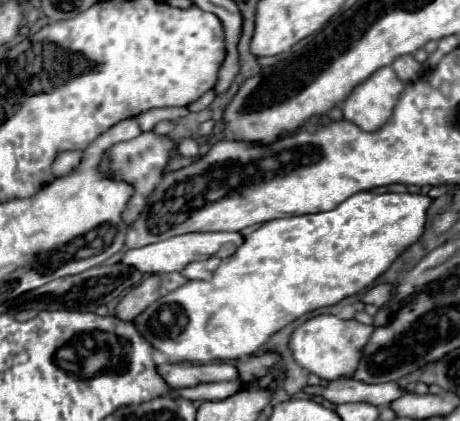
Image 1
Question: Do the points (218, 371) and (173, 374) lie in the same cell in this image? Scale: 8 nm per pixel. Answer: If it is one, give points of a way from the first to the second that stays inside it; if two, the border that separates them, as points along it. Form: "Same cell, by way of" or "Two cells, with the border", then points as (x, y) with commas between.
Same cell, by way of (195, 372)

